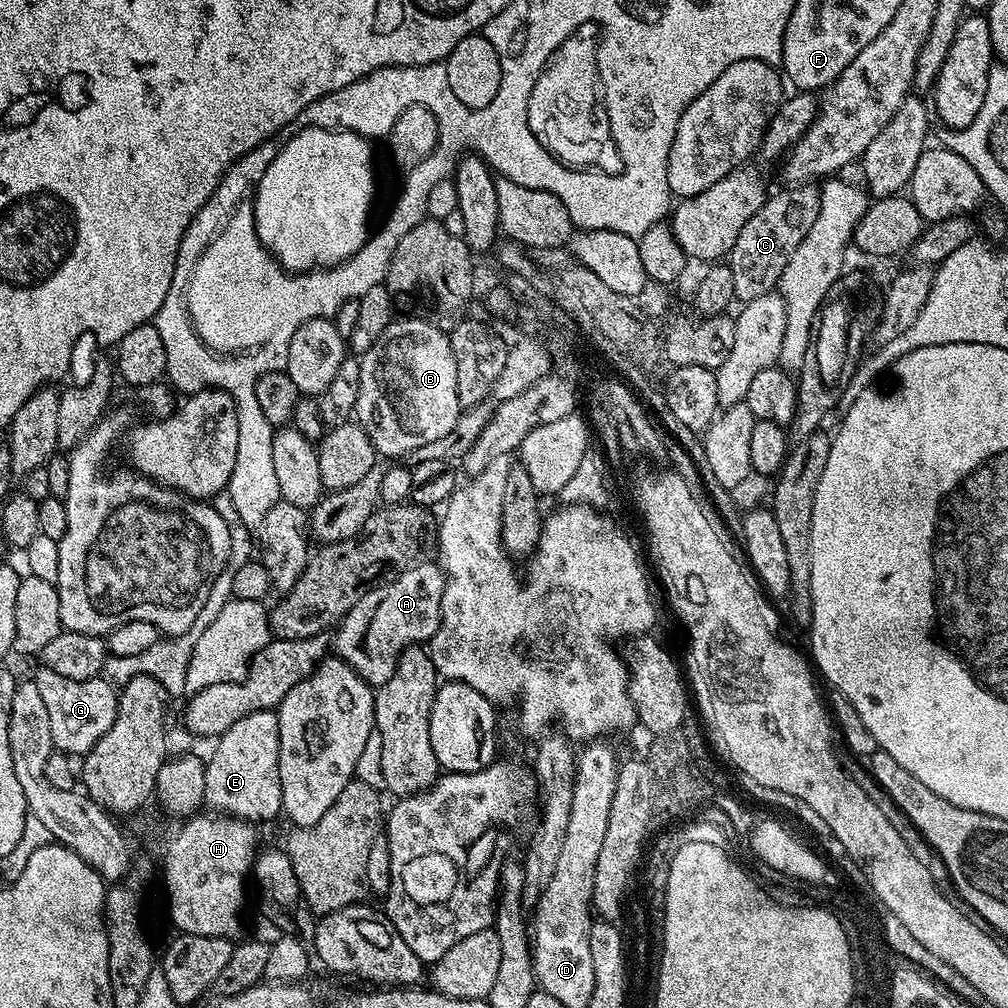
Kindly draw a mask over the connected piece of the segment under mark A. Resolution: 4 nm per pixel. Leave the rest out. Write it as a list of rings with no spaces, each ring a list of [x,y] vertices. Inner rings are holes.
[[[418,562],[393,580],[370,590],[334,629],[336,637],[331,637],[331,651],[346,661],[373,689],[390,682],[390,674],[394,674],[400,655],[410,647],[431,641],[440,625],[444,571],[439,563],[424,563]]]

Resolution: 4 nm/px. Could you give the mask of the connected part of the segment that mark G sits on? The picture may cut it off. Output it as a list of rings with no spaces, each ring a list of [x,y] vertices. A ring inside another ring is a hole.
[[[46,667],[39,669],[40,673],[34,676],[38,691],[42,694],[46,711],[50,717],[50,734],[52,743],[59,751],[65,754],[83,754],[90,751],[114,726],[116,717],[117,689],[111,688],[109,681],[104,678],[95,678],[88,681],[75,681],[56,674]]]

